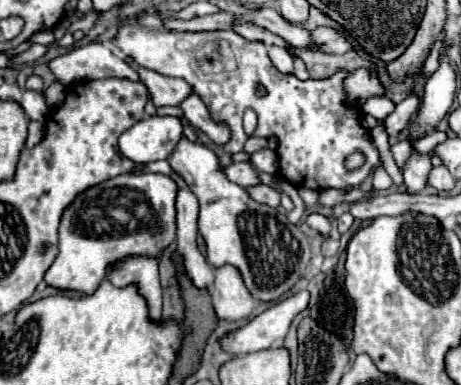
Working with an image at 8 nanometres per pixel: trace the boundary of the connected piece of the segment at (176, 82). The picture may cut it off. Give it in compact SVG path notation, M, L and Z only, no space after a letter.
M126 56L124 60L138 72L140 82L148 88L148 94L154 106L178 106L182 98L186 98L192 92L190 84L182 78L166 78L154 70L142 68L134 62L132 56Z

